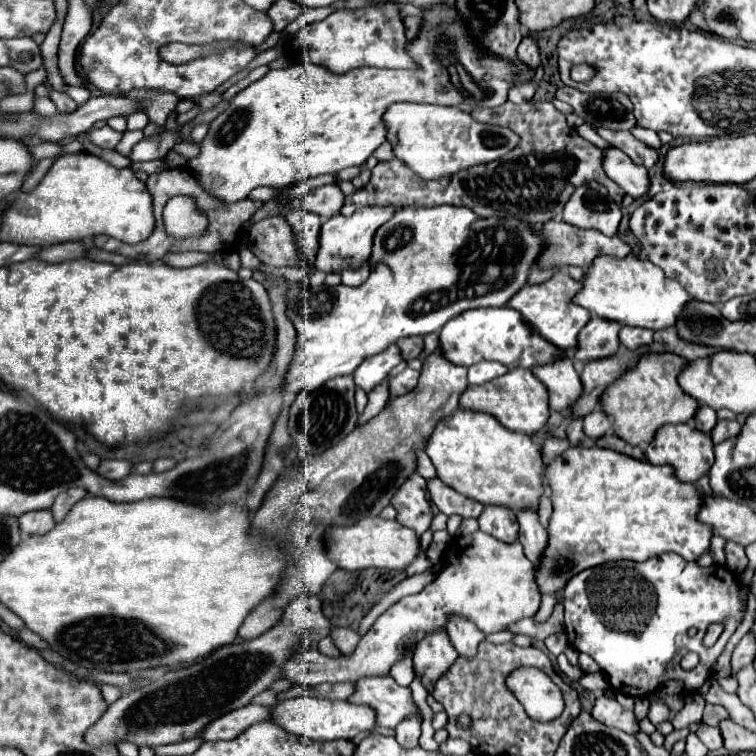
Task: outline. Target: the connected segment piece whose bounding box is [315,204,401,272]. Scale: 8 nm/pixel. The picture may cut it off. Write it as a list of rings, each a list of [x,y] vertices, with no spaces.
[[[389,206],[387,208],[361,208],[355,210],[353,216],[333,216],[331,220],[325,220],[319,232],[319,250],[315,256],[315,266],[323,272],[341,272],[343,266],[355,266],[359,262],[363,262],[365,258],[369,258],[371,254],[371,244],[373,244],[373,236],[377,232],[379,226],[385,224],[387,218],[391,218],[395,212],[399,212],[401,208]]]

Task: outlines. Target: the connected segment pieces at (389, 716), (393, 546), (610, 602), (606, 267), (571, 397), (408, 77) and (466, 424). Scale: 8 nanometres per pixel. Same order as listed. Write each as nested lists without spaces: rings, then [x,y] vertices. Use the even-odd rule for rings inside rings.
[[[391,676],[359,680],[357,690],[349,702],[371,706],[377,712],[377,724],[385,728],[395,728],[395,724],[407,716],[419,716],[423,720],[423,714],[413,700],[411,688],[399,686]]]
[[[363,518],[359,524],[331,528],[327,532],[327,556],[329,560],[343,570],[361,570],[361,568],[387,568],[387,570],[405,570],[421,554],[421,542],[415,530],[401,526],[397,520],[385,518]]]
[[[675,552],[661,554],[647,562],[631,562],[617,560],[607,562],[595,568],[587,568],[575,574],[565,586],[565,632],[569,644],[589,654],[599,668],[607,674],[613,690],[623,692],[633,698],[649,696],[667,680],[681,680],[685,684],[685,692],[699,692],[699,688],[711,678],[711,668],[721,656],[727,640],[737,630],[739,622],[745,614],[745,600],[741,594],[741,586],[737,576],[725,566],[713,564],[709,568],[701,568],[697,562],[687,562]],[[725,622],[725,630],[721,632],[715,646],[705,648],[703,636],[709,624]],[[689,628],[697,628],[695,636],[689,636]],[[689,652],[699,654],[699,664],[693,670],[681,668],[681,658]]]
[[[597,256],[585,270],[583,288],[579,290],[579,294],[573,296],[573,304],[579,304],[581,308],[597,314],[603,320],[649,330],[671,326],[689,300],[691,296],[679,282],[667,278],[661,268],[637,256]]]
[[[559,356],[549,364],[535,366],[531,372],[547,384],[551,410],[561,412],[567,410],[581,394],[581,380],[573,368],[573,360],[569,356]]]
[[[437,2],[429,8],[423,8],[423,22],[419,28],[419,34],[407,42],[407,52],[413,58],[413,62],[417,64],[417,68],[411,70],[381,70],[381,68],[353,68],[347,74],[335,74],[325,70],[319,64],[307,64],[307,62],[299,62],[293,64],[289,68],[281,68],[281,70],[269,70],[263,78],[259,78],[257,82],[253,82],[251,86],[247,86],[245,90],[241,90],[227,106],[225,112],[221,112],[211,124],[209,124],[209,134],[203,138],[201,142],[201,152],[197,158],[189,160],[189,168],[193,170],[195,178],[201,182],[201,186],[209,192],[215,194],[219,200],[223,202],[237,202],[237,200],[245,200],[247,194],[257,188],[257,186],[269,186],[269,188],[285,188],[291,186],[299,180],[307,180],[319,174],[327,174],[327,172],[339,172],[347,166],[359,166],[363,164],[377,146],[381,146],[387,140],[387,126],[383,124],[383,112],[397,102],[415,102],[415,104],[439,104],[439,106],[459,106],[459,104],[469,104],[469,106],[499,106],[503,102],[507,102],[507,94],[511,84],[515,84],[515,76],[519,76],[519,80],[533,80],[535,72],[531,72],[525,64],[519,64],[519,60],[515,60],[515,64],[507,64],[507,60],[499,60],[499,56],[483,56],[483,52],[479,52],[479,48],[475,48],[475,44],[471,44],[471,36],[467,36],[467,26],[461,24],[463,20],[459,20],[459,12],[455,8],[455,4],[447,4],[447,2]]]
[[[457,410],[451,418],[443,420],[435,432],[431,434],[425,450],[431,458],[431,462],[437,468],[437,476],[457,490],[459,494],[477,500],[481,504],[503,504],[503,508],[511,510],[539,510],[539,498],[545,494],[545,470],[547,470],[547,458],[543,456],[541,442],[533,440],[531,436],[523,436],[523,432],[511,432],[503,428],[495,418],[483,412],[467,412]]]

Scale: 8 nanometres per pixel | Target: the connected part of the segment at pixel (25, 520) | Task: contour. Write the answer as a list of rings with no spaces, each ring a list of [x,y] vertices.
[[[37,510],[37,512],[27,512],[19,518],[19,528],[23,536],[35,536],[35,534],[45,534],[55,526],[53,516],[49,510]]]

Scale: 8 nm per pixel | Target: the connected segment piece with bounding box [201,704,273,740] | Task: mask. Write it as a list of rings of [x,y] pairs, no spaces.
[[[249,704],[243,706],[235,712],[229,712],[217,720],[213,720],[203,732],[201,738],[203,740],[233,740],[235,736],[239,736],[239,732],[245,732],[245,728],[249,728],[251,724],[257,722],[267,722],[273,714],[271,706],[259,706],[259,704]]]

